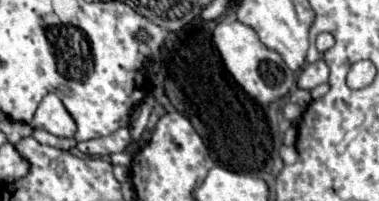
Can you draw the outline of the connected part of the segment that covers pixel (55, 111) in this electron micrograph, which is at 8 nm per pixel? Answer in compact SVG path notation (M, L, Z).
M48 94L40 102L30 126L46 130L60 138L70 138L76 132L76 124L72 120L72 116L68 114L68 110L64 108L62 100L56 94Z

